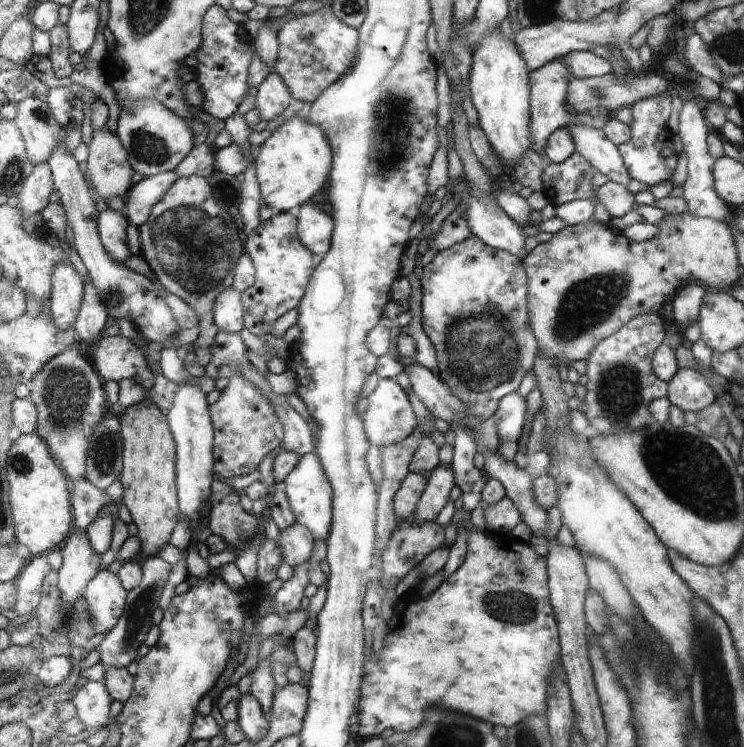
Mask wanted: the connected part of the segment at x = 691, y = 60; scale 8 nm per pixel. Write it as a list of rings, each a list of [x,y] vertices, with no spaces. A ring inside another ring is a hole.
[[[697,33],[688,38],[686,44],[686,59],[684,61],[699,76],[710,78],[710,80],[721,85],[721,71],[718,69],[713,57],[709,54],[704,40]]]

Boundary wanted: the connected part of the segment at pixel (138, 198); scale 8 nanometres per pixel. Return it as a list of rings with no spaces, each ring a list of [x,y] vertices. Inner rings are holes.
[[[169,171],[144,177],[141,182],[134,185],[125,202],[125,214],[130,224],[140,228],[147,223],[151,219],[151,212],[155,205],[163,200],[177,178],[175,172]]]

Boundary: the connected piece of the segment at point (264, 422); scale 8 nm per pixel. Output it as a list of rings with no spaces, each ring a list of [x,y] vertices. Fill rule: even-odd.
[[[232,377],[211,407],[215,426],[215,472],[227,480],[231,476],[246,476],[255,472],[264,458],[283,443],[286,434],[276,419],[275,409],[250,382]]]

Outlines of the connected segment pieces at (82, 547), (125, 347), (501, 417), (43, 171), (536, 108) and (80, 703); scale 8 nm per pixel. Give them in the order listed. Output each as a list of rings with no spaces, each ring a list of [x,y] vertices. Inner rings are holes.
[[[79,529],[72,534],[69,540],[65,541],[64,548],[60,552],[63,562],[57,571],[59,592],[62,593],[64,603],[75,604],[83,596],[87,585],[98,575],[101,556],[92,549],[86,532]]]
[[[120,334],[102,337],[90,351],[93,364],[104,381],[120,383],[123,379],[134,381],[138,378],[136,382],[147,392],[155,387],[153,371],[140,370],[140,348]]]
[[[515,392],[509,393],[500,402],[495,415],[500,442],[517,442],[521,438],[527,420],[526,400]]]
[[[47,163],[35,168],[28,178],[25,188],[20,193],[22,199],[20,208],[26,213],[42,213],[49,204],[53,192],[53,179]]]
[[[561,58],[552,60],[544,64],[544,67],[531,73],[531,148],[539,155],[542,155],[545,150],[549,137],[558,129],[575,123],[576,125],[584,124],[586,127],[603,130],[610,120],[610,115],[606,113],[592,117],[588,114],[576,114],[565,107],[567,87],[571,78],[571,73],[561,62]]]
[[[85,680],[77,689],[72,704],[77,717],[90,731],[98,730],[109,724],[111,699],[102,682]]]

